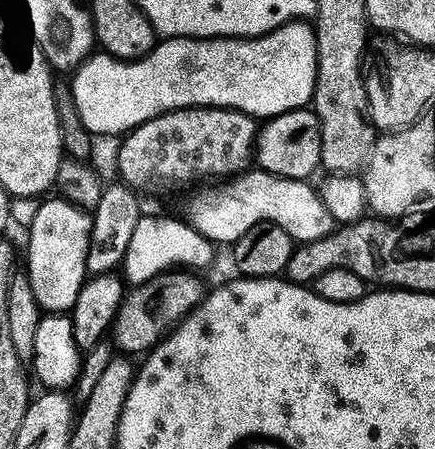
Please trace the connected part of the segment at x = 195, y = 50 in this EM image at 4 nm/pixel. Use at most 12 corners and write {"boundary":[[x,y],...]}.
{"boundary":[[315,29],[99,50],[70,82],[118,137],[174,108],[256,118],[312,103]]}

